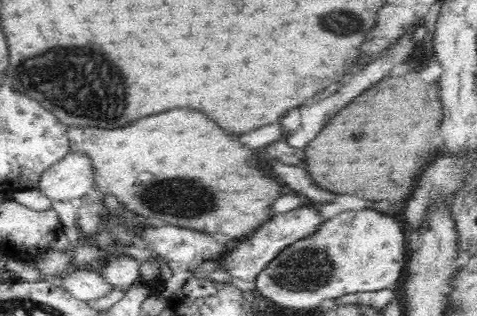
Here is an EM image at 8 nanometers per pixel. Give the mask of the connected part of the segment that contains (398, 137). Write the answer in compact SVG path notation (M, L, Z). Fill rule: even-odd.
M410 73L400 77L400 83L394 77L382 79L378 85L370 87L364 95L344 107L310 143L308 159L310 159L310 174L322 187L336 193L348 193L358 197L368 197L374 200L390 200L400 202L408 199L416 187L416 171L412 167L412 159L416 151L428 151L428 143L434 141L436 129L444 119L444 108L440 101L440 85L426 83L420 79L420 73Z

